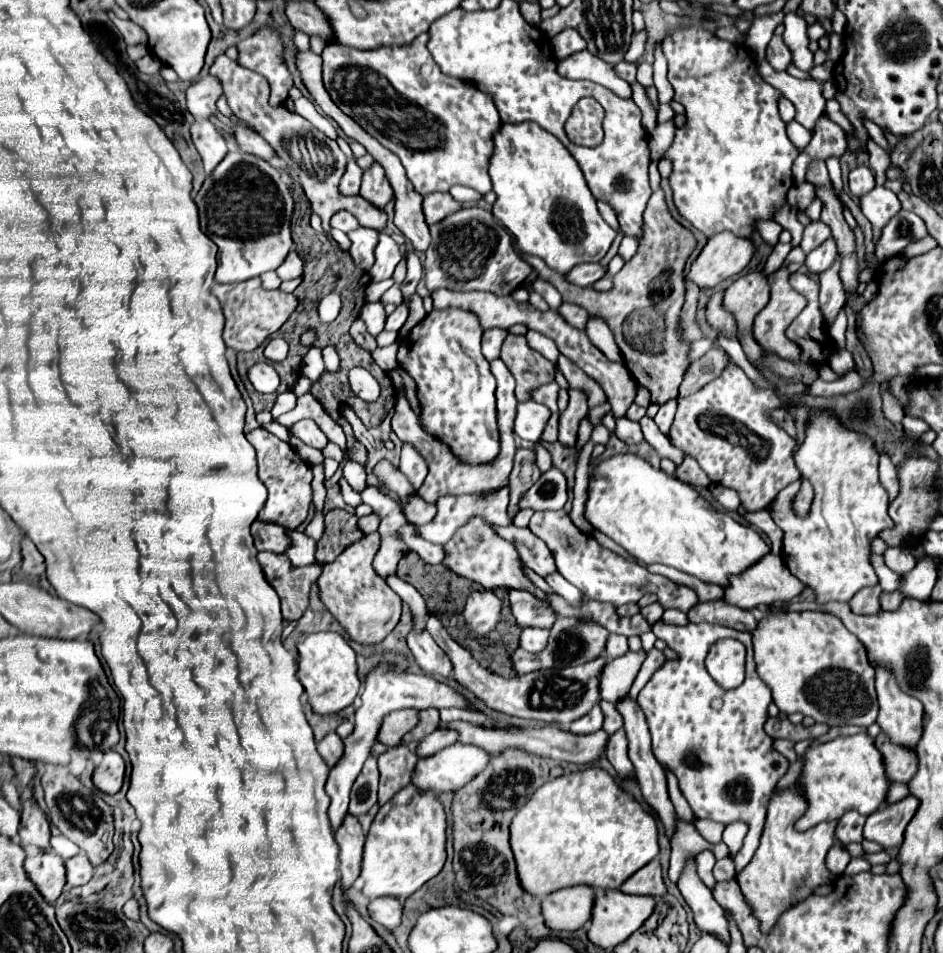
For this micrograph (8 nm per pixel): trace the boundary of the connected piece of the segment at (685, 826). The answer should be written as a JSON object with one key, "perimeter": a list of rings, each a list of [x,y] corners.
{"perimeter":[[[678,818],[676,834],[674,834],[674,838],[672,838],[672,856],[670,856],[668,878],[676,884],[680,872],[682,872],[682,868],[684,868],[686,858],[698,854],[700,850],[706,849],[714,852],[716,860],[720,860],[728,855],[728,847],[724,842],[711,844],[694,830],[694,824],[684,822],[684,820]]]}

